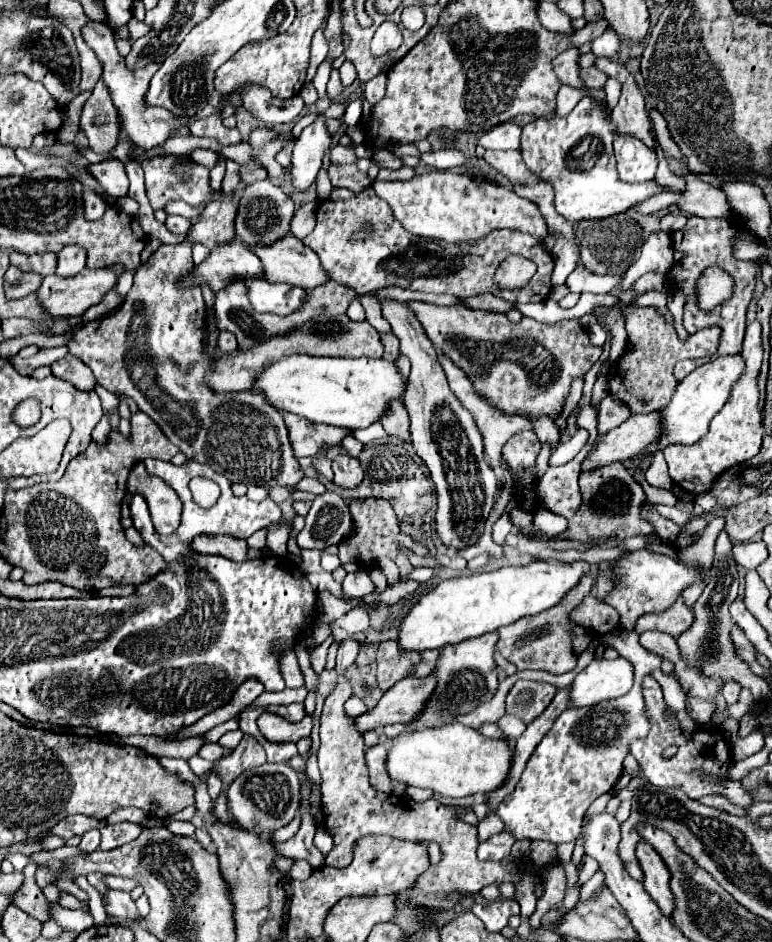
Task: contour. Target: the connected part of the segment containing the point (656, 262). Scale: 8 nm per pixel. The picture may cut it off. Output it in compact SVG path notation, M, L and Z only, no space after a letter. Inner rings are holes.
M651 233L647 243L643 245L643 251L641 251L641 257L637 263L633 263L625 277L621 279L619 283L619 289L621 293L625 293L633 281L637 277L641 277L643 273L647 271L659 271L659 273L667 273L671 267L673 267L673 245L671 245L671 235L667 233Z

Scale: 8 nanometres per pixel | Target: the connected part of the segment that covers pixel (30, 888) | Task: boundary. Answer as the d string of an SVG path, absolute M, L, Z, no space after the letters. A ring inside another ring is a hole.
M35 865L25 867L25 871L23 871L24 884L14 895L12 904L25 913L29 913L31 917L35 917L37 921L45 923L45 921L49 921L49 903L47 904L45 896L35 882L36 871Z

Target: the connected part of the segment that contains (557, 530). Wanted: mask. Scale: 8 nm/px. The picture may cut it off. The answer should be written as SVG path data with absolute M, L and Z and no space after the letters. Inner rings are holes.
M538 507L534 512L534 524L548 536L556 536L567 529L566 518L553 514L543 507Z

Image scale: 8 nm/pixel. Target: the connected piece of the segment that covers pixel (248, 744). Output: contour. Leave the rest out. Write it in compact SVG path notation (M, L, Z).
M249 735L243 737L243 741L233 749L233 753L229 757L223 757L215 763L219 775L221 775L221 781L225 785L231 785L231 781L235 777L239 777L245 769L253 769L257 765L263 765L267 763L267 755L265 755L265 749Z

